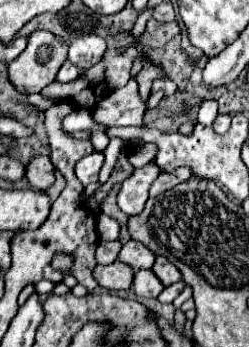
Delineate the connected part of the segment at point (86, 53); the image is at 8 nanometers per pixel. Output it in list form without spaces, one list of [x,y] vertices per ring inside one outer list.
[[[85,35],[69,45],[69,61],[79,69],[89,69],[101,61],[105,53],[105,39],[99,35]]]

